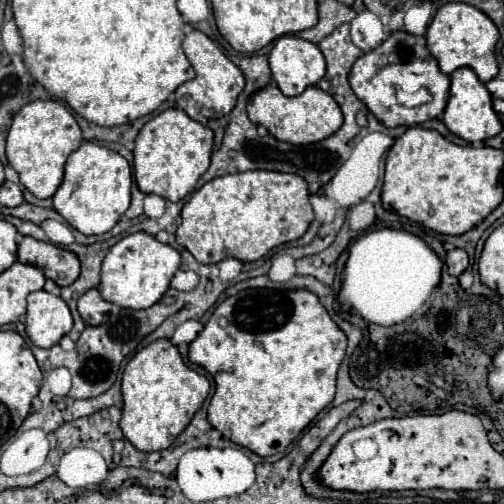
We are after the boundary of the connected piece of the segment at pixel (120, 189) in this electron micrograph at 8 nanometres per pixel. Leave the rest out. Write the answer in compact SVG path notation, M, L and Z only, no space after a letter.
M83 141L65 163L65 179L53 195L55 211L83 235L103 235L115 227L131 203L132 169L119 153Z

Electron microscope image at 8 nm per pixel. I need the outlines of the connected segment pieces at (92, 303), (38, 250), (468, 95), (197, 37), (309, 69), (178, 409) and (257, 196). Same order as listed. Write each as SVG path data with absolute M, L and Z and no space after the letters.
M89 289L89 293L79 297L77 307L87 325L101 325L101 321L107 321L113 305L105 301L97 289Z
M23 237L17 253L21 263L37 265L45 277L53 279L59 287L71 285L79 277L79 259L73 251L61 249L53 243Z
M461 67L455 73L451 73L451 97L449 103L443 111L443 123L449 127L449 131L469 143L473 141L485 141L489 137L495 137L497 133L501 133L503 123L499 119L499 115L493 109L491 103L491 93L487 91L487 87L477 79L477 75L473 73L473 69L469 67Z
M193 29L185 37L183 51L185 51L185 55L187 55L187 59L193 65L197 75L193 81L187 81L175 89L177 107L183 109L191 119L195 119L199 123L203 123L203 117L211 119L211 117L223 117L223 115L231 113L231 109L237 103L239 93L245 87L245 79L243 79L243 73L239 71L239 67L233 65L221 53L221 49L203 31L197 31L197 29Z
M295 35L279 37L269 53L273 79L285 95L301 95L309 85L317 85L325 75L321 49Z
M157 339L143 347L123 371L121 431L139 451L161 451L189 425L195 411L209 395L209 379L183 363L179 349L169 339Z
M257 169L207 181L189 197L181 219L175 233L177 243L199 263L219 263L227 257L257 261L273 247L303 237L313 221L313 209L303 177Z

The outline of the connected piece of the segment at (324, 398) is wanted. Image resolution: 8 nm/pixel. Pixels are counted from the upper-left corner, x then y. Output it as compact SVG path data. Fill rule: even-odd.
M247 289L217 305L205 329L189 345L189 361L207 369L215 381L209 423L221 431L225 439L239 443L261 457L269 457L283 453L317 413L333 401L335 377L345 357L345 349L347 335L337 327L311 291ZM219 317L227 319L227 327L219 325Z

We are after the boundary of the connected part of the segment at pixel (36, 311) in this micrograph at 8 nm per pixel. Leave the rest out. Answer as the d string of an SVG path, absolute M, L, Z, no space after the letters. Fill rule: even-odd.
M35 291L27 297L27 335L37 347L53 347L71 331L73 317L67 303L47 291Z

